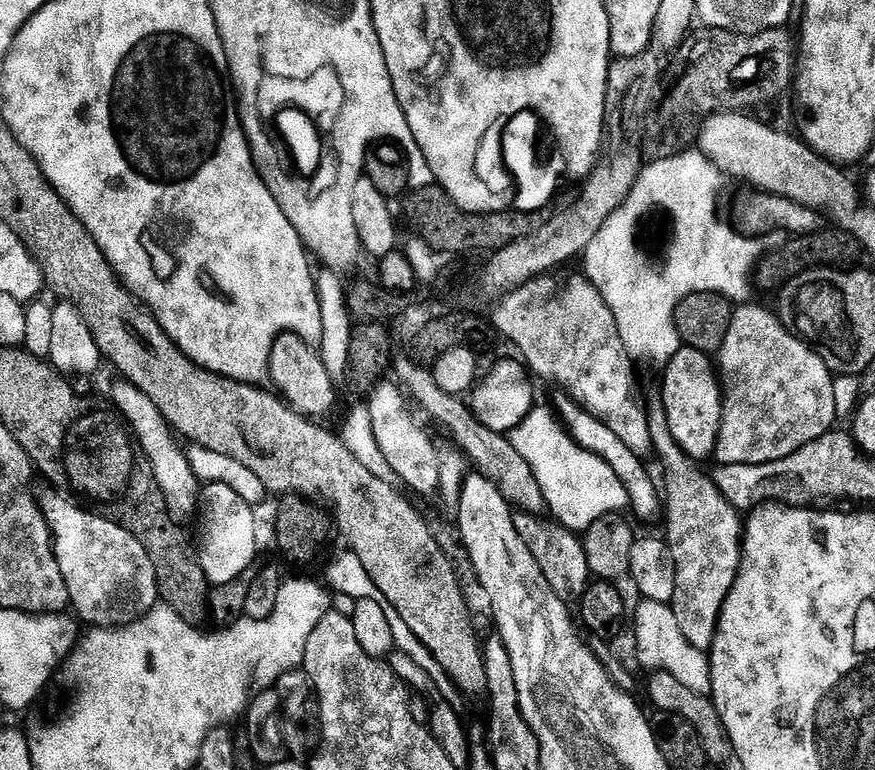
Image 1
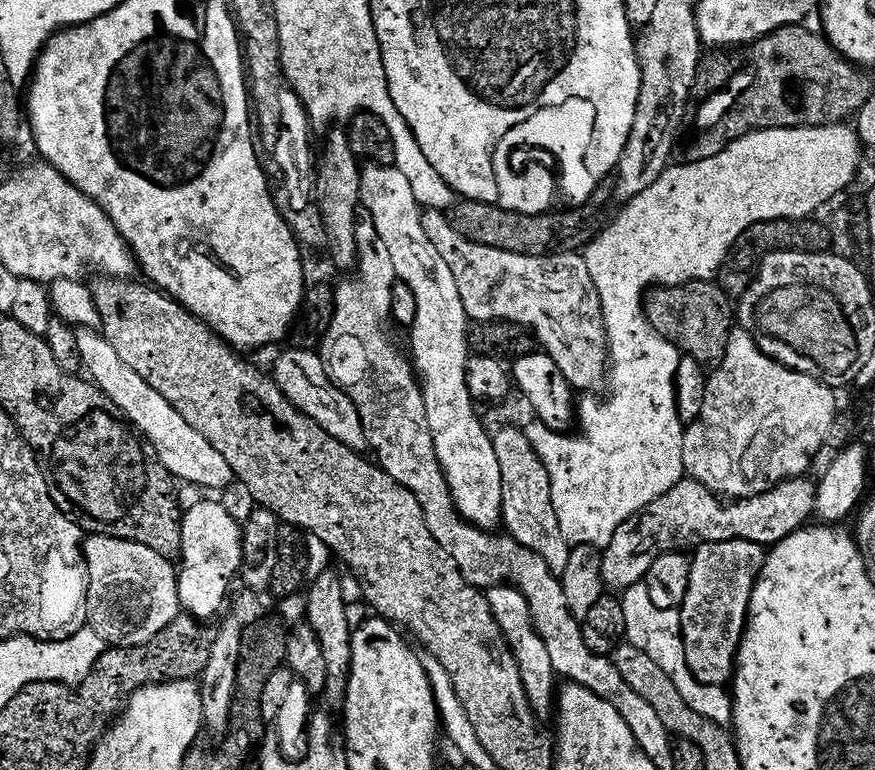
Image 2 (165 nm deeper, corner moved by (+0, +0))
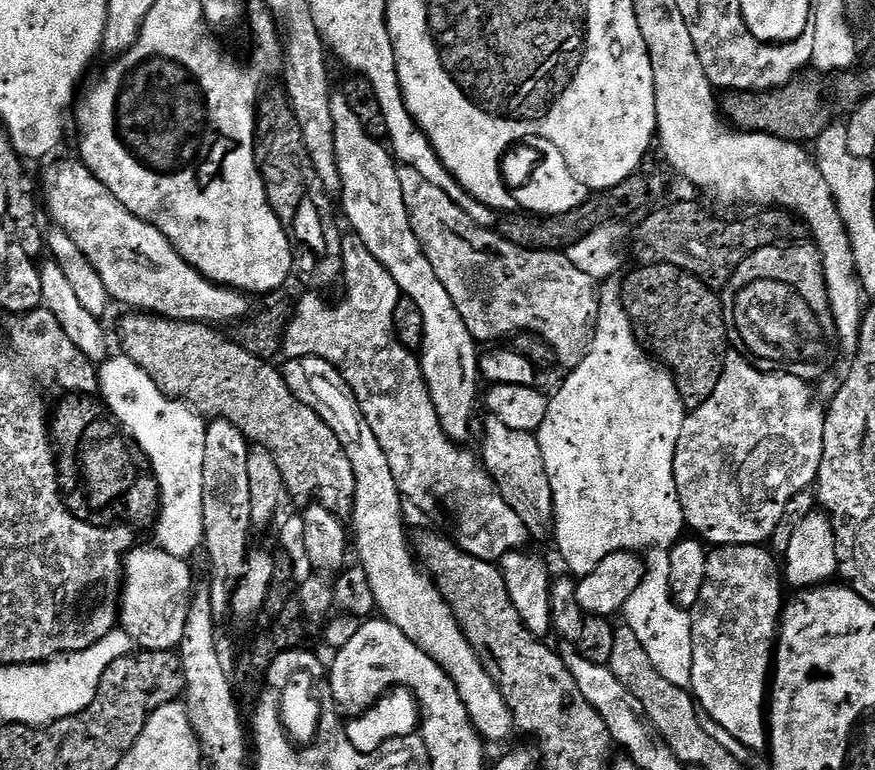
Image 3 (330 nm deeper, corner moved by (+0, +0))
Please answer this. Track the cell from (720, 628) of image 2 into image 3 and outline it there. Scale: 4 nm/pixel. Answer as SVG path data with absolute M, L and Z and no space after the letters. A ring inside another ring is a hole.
M721 544L713 547L708 552L706 578L702 582L702 590L698 594L698 602L690 610L692 625L692 686L690 691L699 711L707 719L718 722L718 726L722 726L722 730L726 730L726 734L730 734L730 738L734 738L741 749L749 748L752 752L760 752L763 748L765 751L770 744L770 730L766 725L766 701L770 696L770 673L774 668L774 649L778 639L778 625L782 611L782 599L780 600L782 568L777 561L776 564L772 561L772 556L766 549L767 547L758 544Z

